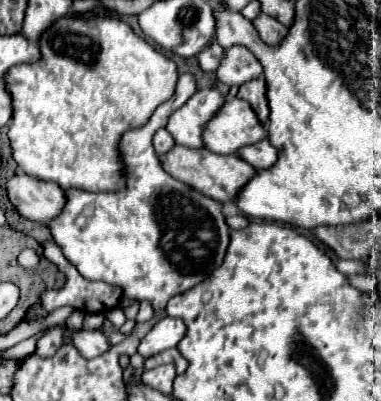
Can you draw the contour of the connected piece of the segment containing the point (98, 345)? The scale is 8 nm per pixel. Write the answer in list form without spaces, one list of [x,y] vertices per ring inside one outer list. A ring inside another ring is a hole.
[[[76,331],[72,343],[86,359],[94,359],[110,349],[108,337],[102,331]]]

